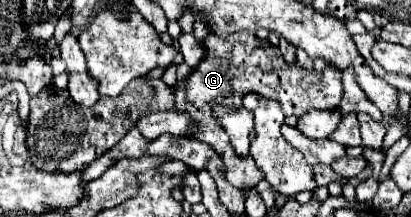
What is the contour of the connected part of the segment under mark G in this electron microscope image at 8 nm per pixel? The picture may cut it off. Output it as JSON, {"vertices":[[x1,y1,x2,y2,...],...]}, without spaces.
{"vertices":[[239,31,227,37,209,35,203,39,205,55,199,61,199,65,189,73,187,79,177,81,173,89,173,111,187,113,191,117,189,125,189,137,195,137,199,141,205,141,211,145,211,149,221,157,225,165,225,181,231,183,237,189,251,189,259,181,265,179,263,171,257,167,251,155,241,157,235,153,235,149,229,143,229,137,225,129,219,125,213,107,229,107,239,109,243,107,243,97,249,93,257,93,269,99,275,99,281,103,283,113,301,117,309,109,337,109,341,105,343,85,341,85,341,73,337,69,325,67,323,73,305,71,297,63,287,65,281,57,279,47,273,47,267,43,267,39,259,39,251,31]]}

